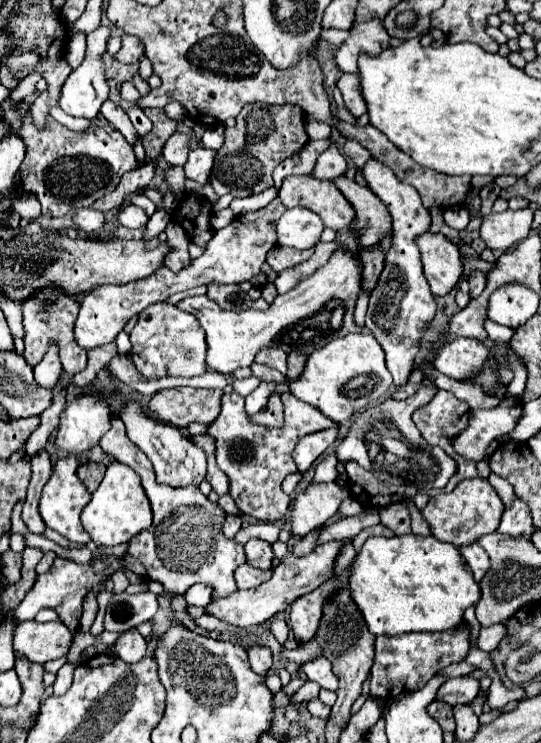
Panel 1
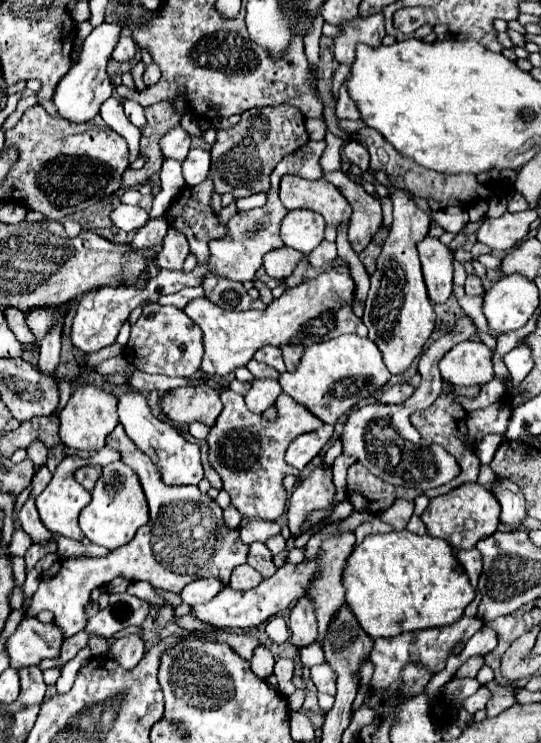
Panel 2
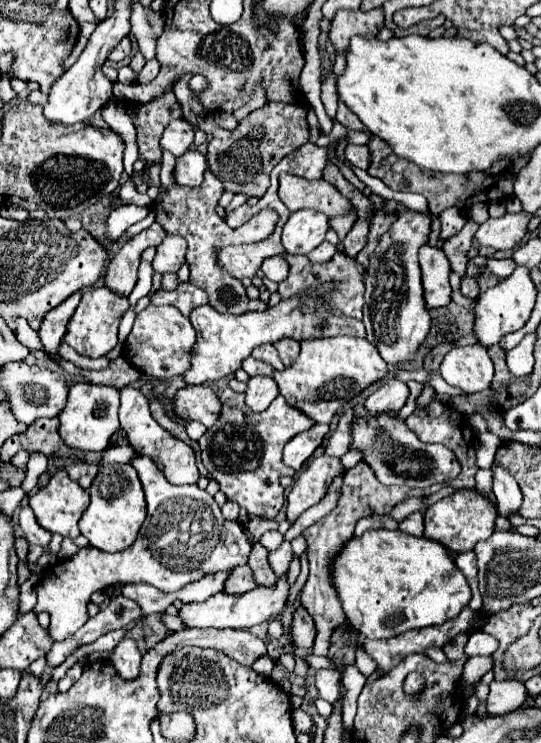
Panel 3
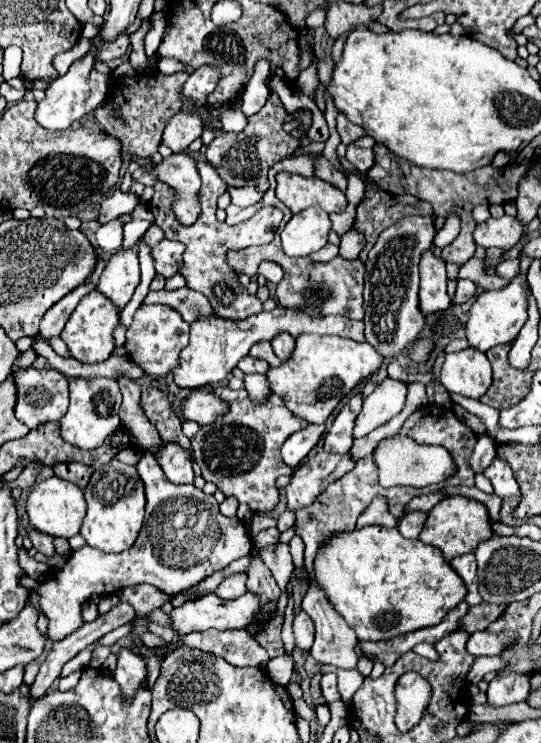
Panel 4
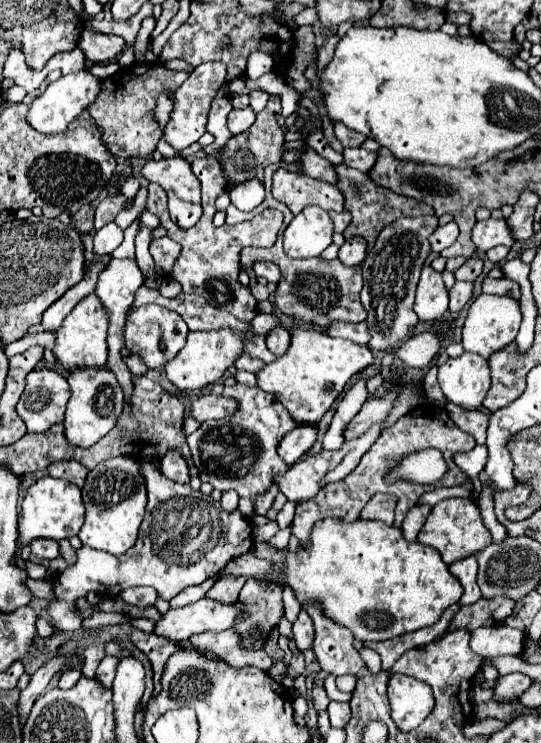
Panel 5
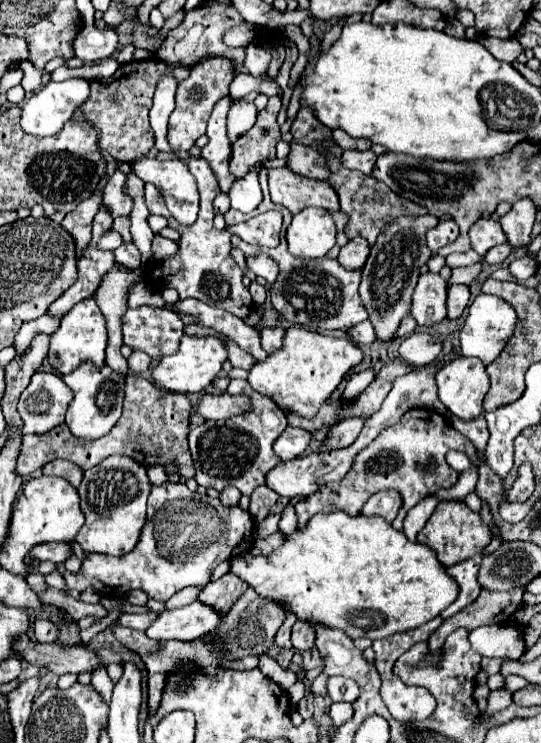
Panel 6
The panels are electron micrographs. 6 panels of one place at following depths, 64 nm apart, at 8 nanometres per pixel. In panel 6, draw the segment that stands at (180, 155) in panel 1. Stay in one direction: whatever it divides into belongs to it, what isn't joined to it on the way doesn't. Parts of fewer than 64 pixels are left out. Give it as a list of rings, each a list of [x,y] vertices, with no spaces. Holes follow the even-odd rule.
[[[210,58],[202,60],[200,64],[194,64],[190,68],[190,76],[178,84],[176,90],[176,108],[170,114],[170,124],[168,124],[168,142],[174,150],[190,150],[194,142],[206,134],[206,122],[208,116],[214,108],[214,104],[222,98],[228,96],[228,86],[234,80],[234,68],[226,58]]]

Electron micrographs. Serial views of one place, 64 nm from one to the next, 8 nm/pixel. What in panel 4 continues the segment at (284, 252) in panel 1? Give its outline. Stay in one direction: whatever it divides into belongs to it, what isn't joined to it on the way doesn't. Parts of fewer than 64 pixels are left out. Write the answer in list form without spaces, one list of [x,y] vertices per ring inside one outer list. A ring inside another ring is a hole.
[[[262,262],[258,268],[260,274],[264,274],[264,278],[272,284],[278,284],[284,278],[284,270],[276,264],[276,262]]]

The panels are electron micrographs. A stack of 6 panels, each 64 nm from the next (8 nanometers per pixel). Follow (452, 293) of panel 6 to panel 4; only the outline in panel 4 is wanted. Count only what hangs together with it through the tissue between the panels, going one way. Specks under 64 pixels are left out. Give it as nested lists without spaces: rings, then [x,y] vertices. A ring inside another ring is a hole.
[[[458,280],[458,288],[456,288],[456,302],[468,302],[472,296],[476,294],[476,284],[472,280]]]

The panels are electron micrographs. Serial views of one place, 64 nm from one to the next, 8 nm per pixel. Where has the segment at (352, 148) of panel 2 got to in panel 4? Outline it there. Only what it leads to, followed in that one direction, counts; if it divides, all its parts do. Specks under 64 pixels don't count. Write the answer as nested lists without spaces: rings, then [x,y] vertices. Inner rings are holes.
[[[350,144],[346,148],[346,160],[352,162],[360,172],[368,172],[374,164],[374,154],[370,148],[358,148],[356,144]]]

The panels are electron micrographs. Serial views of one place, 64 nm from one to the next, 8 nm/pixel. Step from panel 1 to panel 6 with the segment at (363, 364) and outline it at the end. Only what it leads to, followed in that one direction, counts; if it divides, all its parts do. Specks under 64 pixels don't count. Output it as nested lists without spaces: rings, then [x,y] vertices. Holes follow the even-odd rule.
[[[292,326],[286,330],[282,350],[270,354],[268,360],[252,366],[248,382],[256,392],[270,396],[276,404],[280,404],[280,408],[310,418],[316,416],[316,410],[320,410],[322,404],[332,398],[344,376],[362,360],[364,352],[346,338],[334,338]]]

